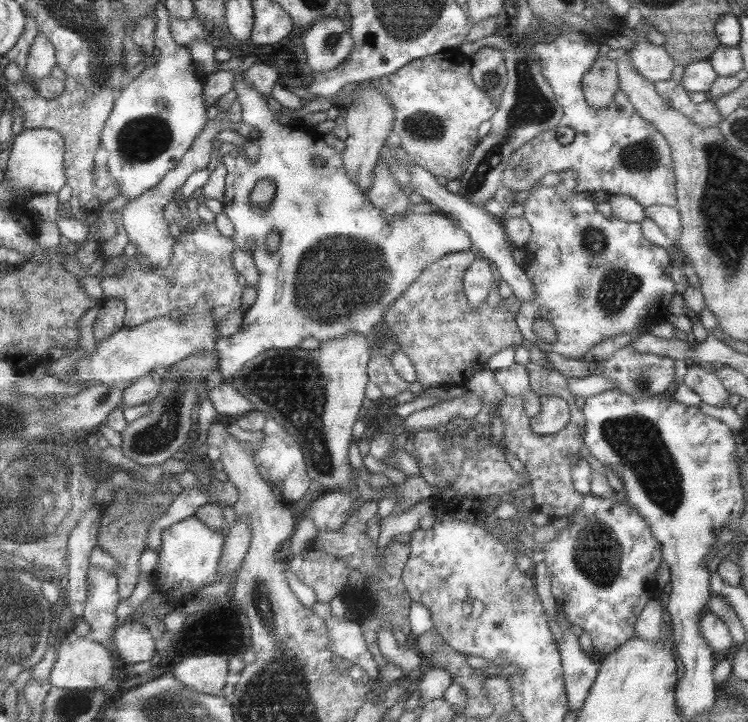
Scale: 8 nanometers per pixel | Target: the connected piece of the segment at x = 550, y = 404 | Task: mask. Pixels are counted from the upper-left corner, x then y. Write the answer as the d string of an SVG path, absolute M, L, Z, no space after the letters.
M538 396L539 412L529 419L530 431L535 435L548 435L561 430L567 424L569 407L558 396Z

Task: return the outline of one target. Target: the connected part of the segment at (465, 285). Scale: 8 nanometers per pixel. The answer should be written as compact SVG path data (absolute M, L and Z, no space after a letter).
M478 257L465 269L462 278L462 294L467 304L473 304L473 308L486 301L489 287L494 282L492 270L489 261Z

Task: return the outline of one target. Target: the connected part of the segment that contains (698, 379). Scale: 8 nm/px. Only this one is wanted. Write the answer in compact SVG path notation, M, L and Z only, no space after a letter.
M690 364L686 367L681 384L692 390L705 404L717 408L728 406L728 392L722 387L719 379L698 364Z

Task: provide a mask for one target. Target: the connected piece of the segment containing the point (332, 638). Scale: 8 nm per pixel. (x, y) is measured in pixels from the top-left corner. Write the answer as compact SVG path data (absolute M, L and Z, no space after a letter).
M327 617L329 646L332 646L334 656L342 660L355 661L357 658L371 658L362 638L359 624L344 617Z

